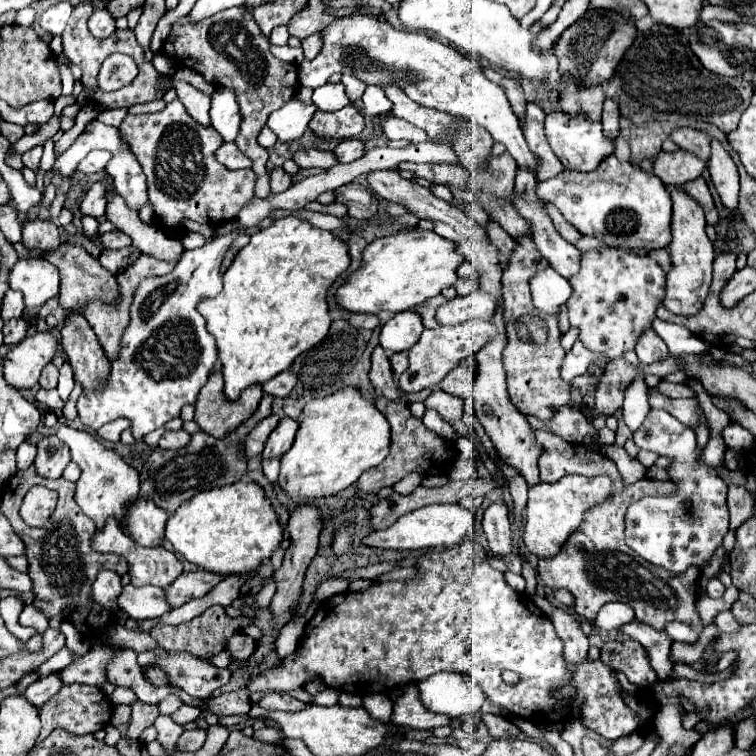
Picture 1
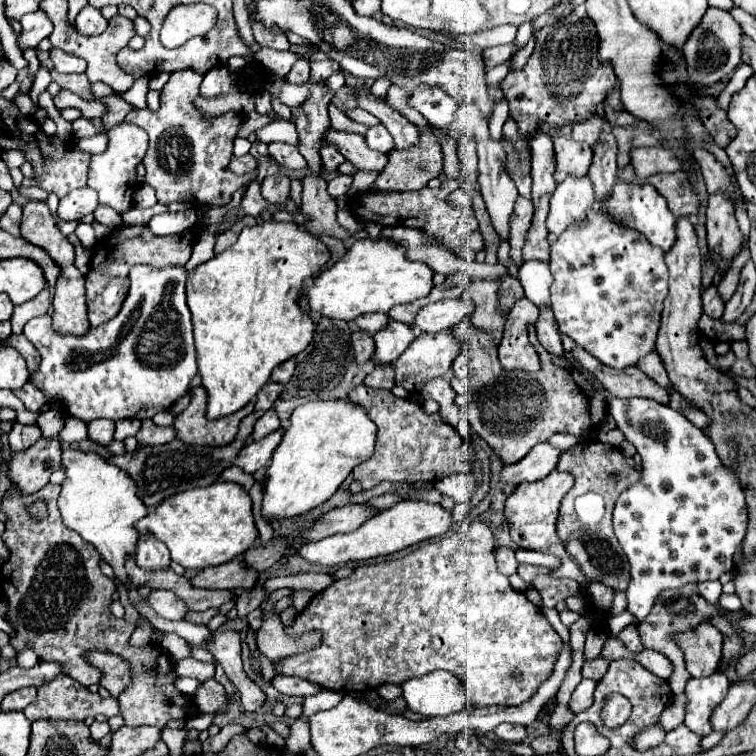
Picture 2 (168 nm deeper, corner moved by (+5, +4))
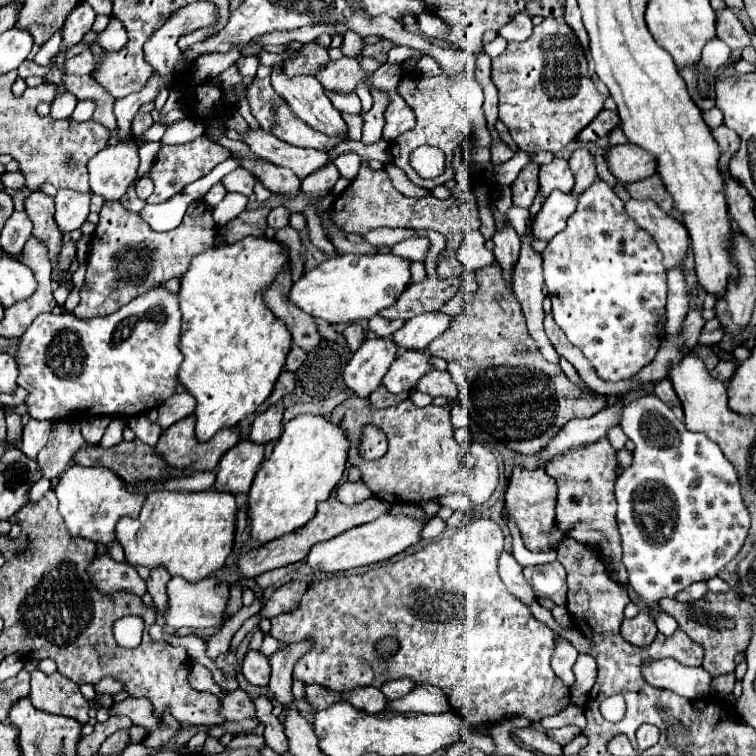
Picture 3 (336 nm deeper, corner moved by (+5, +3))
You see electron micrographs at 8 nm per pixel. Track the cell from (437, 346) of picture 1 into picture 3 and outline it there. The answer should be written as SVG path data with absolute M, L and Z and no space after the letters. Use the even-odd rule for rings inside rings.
M403 351L391 363L381 385L393 395L401 391L411 391L415 389L417 379L421 379L421 375L425 375L427 371L431 371L431 365L429 357L423 351Z

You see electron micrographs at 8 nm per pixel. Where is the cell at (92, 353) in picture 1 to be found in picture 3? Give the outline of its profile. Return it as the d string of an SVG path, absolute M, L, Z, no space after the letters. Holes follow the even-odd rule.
M33 191L25 199L25 213L33 221L33 235L37 235L37 239L45 239L51 263L55 267L63 235L53 219L53 197L45 195L43 191Z

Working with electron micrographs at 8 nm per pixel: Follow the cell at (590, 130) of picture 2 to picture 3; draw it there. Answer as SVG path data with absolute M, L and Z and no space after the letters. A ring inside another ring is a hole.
M577 149L569 161L569 167L571 167L573 177L575 177L573 195L581 195L593 183L593 179L597 179L591 153L587 149Z

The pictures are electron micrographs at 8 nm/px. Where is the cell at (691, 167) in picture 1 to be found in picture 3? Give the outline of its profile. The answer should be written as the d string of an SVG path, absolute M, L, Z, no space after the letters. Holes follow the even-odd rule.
M623 143L623 145L609 145L605 149L605 161L609 171L617 177L617 181L631 183L639 181L645 177L655 175L655 157L647 155L645 149L633 145L633 143Z

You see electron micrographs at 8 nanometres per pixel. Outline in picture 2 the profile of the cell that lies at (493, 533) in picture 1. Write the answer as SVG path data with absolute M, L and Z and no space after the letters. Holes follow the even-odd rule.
M509 546L497 548L497 554L495 554L495 556L497 556L497 568L501 570L501 574L511 576L511 574L517 572L519 562L517 562L517 558L515 558L515 552L513 552Z

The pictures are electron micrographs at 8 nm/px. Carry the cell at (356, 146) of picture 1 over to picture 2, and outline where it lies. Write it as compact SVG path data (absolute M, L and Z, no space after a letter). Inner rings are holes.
M325 144L321 148L321 158L323 158L323 170L325 172L335 172L337 166L341 162L345 162L345 156L333 144Z

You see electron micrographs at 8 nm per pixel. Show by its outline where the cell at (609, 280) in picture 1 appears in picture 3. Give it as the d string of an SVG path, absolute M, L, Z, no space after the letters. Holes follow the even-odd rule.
M595 181L579 197L577 209L567 219L567 227L543 251L543 277L553 303L555 323L567 335L569 343L581 349L603 381L633 377L653 361L665 339L667 271L661 261L663 255L653 237L625 215L623 201L605 181Z

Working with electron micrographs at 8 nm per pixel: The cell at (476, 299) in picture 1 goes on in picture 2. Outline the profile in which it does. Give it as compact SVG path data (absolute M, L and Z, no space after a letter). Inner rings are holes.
M463 298L441 300L425 306L417 314L413 328L419 328L423 332L441 332L445 328L457 326L463 318L471 318L471 314L473 314L473 304L469 300Z

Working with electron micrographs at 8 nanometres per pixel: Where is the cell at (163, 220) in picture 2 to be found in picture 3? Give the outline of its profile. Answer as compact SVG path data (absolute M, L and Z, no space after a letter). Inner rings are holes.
M227 159L227 161L219 163L209 175L197 179L195 183L189 183L183 191L179 191L177 195L173 195L165 203L161 203L161 205L145 205L139 211L139 217L143 221L147 221L151 225L151 229L155 229L155 231L175 229L183 221L183 215L185 215L187 207L193 201L203 199L203 195L211 189L211 185L221 181L221 177L225 177L225 173L231 173L233 169L237 169L235 159Z

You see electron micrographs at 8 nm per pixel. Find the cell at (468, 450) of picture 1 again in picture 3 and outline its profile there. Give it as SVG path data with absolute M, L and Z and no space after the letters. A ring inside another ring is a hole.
M455 405L451 409L451 423L455 429L462 427L469 427L471 418L467 415L467 409L461 407L461 405Z

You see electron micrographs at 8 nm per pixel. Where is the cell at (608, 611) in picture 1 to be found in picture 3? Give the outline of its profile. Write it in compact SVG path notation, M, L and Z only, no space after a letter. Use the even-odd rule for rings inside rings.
M641 395L637 399L633 399L631 403L625 405L623 417L621 417L621 427L625 431L625 435L635 443L635 451L633 451L633 463L617 477L615 483L615 495L617 495L617 523L619 523L619 531L623 537L623 563L629 571L629 585L635 589L635 593L641 597L641 601L637 603L639 609L649 609L651 601L659 601L663 597L675 597L679 591L683 591L685 587L689 587L691 583L697 581L709 581L711 577L717 575L719 569L723 569L741 549L745 535L749 531L749 513L745 511L743 498L740 491L739 480L733 465L725 459L723 451L719 449L719 445L715 445L707 435L703 433L693 433L689 431L683 421L679 421L673 411L655 395Z

